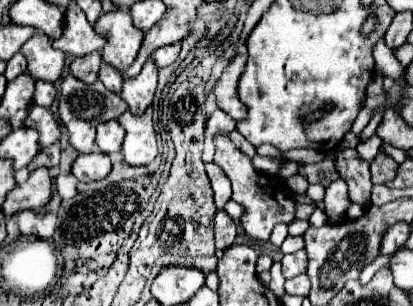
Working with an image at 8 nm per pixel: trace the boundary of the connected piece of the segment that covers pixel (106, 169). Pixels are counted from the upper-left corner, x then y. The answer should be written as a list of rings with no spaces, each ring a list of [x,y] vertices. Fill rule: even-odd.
[[[91,152],[91,154],[81,154],[73,162],[73,174],[81,182],[93,182],[93,180],[103,180],[111,172],[111,160],[103,152]]]

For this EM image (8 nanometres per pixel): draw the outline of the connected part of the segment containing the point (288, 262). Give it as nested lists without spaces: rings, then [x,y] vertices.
[[[299,250],[295,254],[285,254],[281,264],[283,264],[283,276],[295,278],[297,274],[303,274],[307,270],[307,252]]]

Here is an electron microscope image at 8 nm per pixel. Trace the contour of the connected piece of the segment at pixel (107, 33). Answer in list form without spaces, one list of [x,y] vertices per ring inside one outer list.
[[[121,8],[103,14],[95,22],[95,30],[107,38],[103,60],[123,74],[137,58],[143,42],[143,32],[133,26],[131,14]]]

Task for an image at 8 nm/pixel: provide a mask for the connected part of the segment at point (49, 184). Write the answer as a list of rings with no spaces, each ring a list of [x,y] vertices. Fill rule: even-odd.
[[[37,168],[23,184],[17,184],[7,194],[3,212],[17,214],[27,208],[31,210],[43,208],[51,200],[51,192],[53,192],[53,176],[49,168]]]

